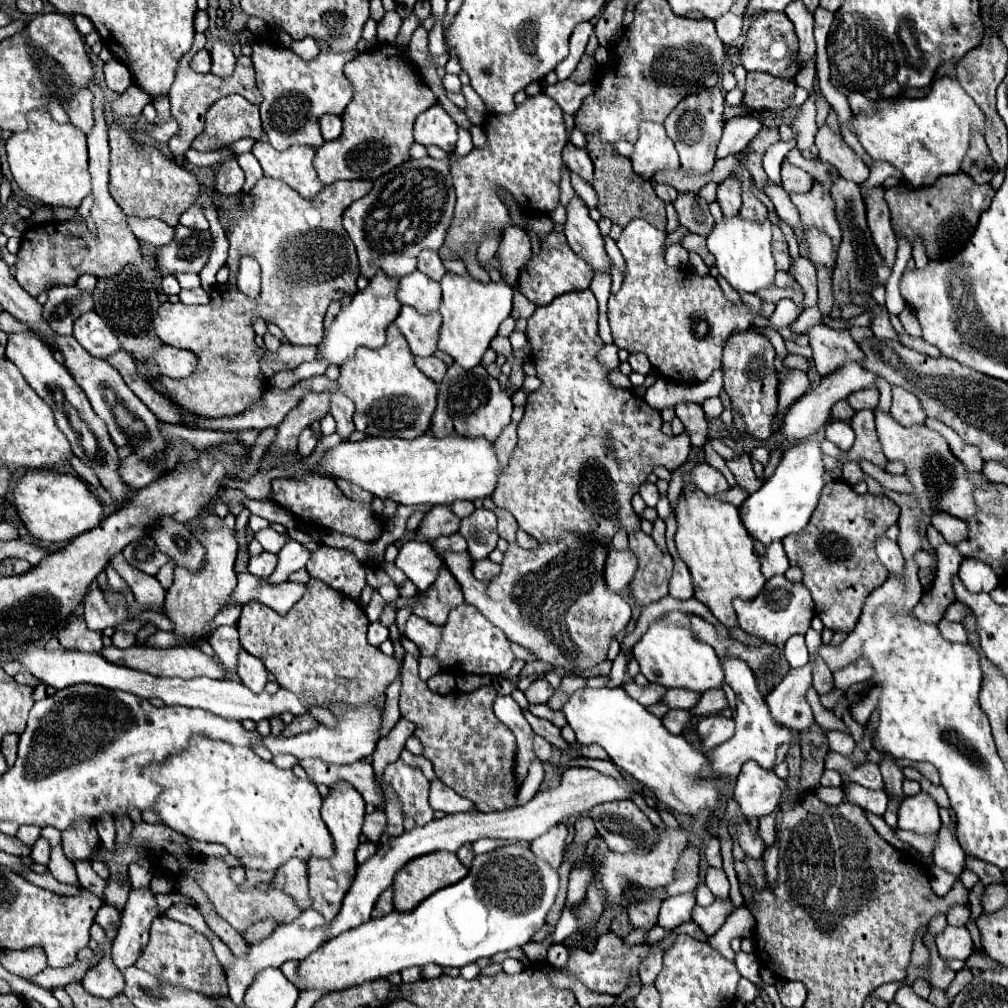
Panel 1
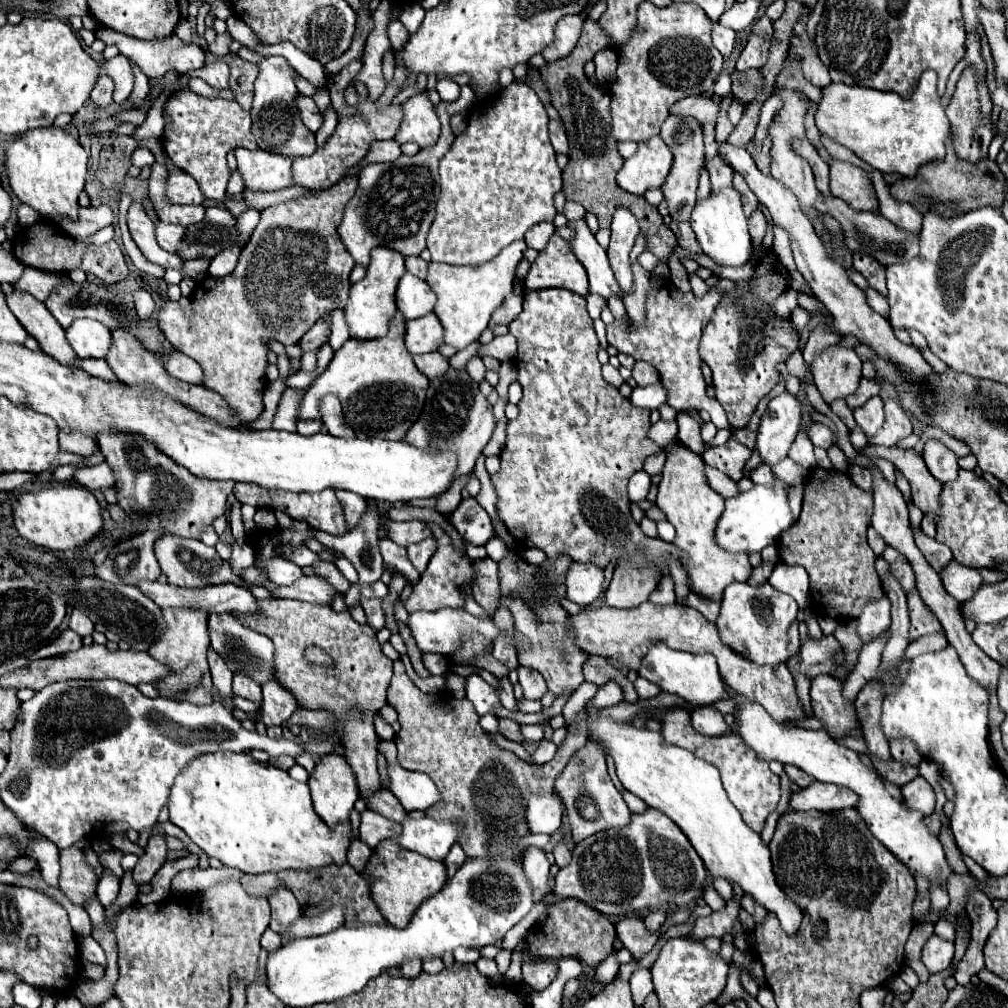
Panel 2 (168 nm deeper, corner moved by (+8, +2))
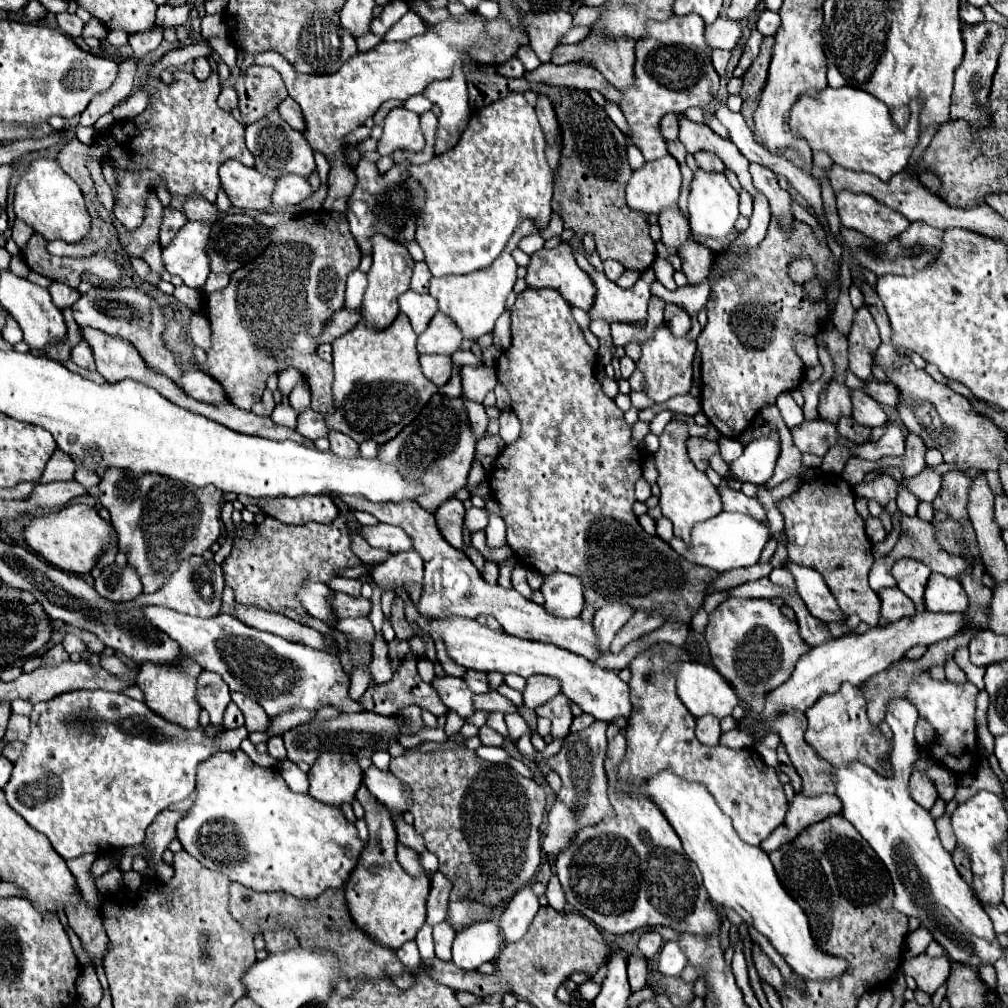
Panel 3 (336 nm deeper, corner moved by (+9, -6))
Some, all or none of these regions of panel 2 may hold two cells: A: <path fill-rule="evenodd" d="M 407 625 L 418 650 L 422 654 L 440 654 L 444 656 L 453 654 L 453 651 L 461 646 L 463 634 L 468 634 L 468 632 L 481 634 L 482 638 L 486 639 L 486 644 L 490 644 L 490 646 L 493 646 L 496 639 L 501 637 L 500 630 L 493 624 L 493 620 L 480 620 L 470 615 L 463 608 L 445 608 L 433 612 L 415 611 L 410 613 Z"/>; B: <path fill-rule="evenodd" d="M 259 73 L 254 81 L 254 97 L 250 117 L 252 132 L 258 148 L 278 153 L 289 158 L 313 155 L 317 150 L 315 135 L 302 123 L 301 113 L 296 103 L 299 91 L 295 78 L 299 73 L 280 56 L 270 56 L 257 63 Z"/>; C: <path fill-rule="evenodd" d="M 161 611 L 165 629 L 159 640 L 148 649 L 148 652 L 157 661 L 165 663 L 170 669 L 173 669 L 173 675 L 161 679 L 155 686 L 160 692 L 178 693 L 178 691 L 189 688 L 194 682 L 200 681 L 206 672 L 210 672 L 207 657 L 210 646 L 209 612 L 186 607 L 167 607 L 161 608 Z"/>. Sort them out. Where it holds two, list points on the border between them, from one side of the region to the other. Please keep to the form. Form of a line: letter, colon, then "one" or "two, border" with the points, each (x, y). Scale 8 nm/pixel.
A: one
B: one
C: one

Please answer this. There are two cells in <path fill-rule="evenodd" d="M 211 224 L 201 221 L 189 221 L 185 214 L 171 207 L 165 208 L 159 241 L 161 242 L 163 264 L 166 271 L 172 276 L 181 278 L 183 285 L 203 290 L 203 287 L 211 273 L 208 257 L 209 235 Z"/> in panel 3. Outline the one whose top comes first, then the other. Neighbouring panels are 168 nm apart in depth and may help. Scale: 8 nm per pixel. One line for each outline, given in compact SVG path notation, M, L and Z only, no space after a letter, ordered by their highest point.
M171 207L165 208L161 229L159 230L161 247L166 247L168 244L172 243L176 234L178 234L178 231L187 223L187 221L189 220L183 212Z
M187 221L161 253L166 271L181 278L183 285L199 291L203 290L211 273L208 257L210 232L209 223Z

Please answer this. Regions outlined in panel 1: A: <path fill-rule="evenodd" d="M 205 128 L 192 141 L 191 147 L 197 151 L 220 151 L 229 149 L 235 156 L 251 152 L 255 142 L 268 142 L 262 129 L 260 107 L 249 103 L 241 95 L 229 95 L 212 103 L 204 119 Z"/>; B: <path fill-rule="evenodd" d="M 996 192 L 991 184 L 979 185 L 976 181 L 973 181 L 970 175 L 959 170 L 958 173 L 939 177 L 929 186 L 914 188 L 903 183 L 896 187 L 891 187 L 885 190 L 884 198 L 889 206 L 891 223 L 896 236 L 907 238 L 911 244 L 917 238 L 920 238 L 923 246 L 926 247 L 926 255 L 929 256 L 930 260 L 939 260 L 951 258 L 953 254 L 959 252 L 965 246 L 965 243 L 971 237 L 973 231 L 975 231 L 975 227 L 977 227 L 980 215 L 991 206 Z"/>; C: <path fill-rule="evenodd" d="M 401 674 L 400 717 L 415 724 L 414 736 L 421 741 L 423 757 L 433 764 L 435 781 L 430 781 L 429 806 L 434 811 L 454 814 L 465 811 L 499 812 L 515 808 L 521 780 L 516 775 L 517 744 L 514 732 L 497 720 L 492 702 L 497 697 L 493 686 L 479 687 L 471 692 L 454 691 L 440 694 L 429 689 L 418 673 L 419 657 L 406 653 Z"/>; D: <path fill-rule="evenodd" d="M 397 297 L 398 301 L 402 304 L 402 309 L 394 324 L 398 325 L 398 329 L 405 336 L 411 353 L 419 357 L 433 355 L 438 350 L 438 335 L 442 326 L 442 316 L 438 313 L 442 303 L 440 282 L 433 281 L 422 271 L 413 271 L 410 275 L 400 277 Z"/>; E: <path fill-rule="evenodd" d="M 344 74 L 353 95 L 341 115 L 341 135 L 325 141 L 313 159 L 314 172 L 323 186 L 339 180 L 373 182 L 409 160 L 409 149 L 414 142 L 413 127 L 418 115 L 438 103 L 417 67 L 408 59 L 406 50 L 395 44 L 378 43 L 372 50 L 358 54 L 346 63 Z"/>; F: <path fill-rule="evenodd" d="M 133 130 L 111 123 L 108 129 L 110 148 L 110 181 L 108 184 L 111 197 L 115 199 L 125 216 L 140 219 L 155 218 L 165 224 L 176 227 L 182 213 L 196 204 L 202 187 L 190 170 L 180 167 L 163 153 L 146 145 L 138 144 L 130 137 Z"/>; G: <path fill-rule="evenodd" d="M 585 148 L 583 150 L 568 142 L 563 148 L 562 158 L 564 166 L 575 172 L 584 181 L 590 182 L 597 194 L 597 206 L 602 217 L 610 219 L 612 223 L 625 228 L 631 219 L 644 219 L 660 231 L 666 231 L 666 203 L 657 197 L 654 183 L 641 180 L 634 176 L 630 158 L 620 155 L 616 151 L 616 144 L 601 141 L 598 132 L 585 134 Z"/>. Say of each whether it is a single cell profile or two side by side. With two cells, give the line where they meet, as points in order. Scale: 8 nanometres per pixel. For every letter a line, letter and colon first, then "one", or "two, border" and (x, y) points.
A: two, border (256, 141), (246, 136), (232, 142), (228, 148)
B: one
C: two, border (436, 779), (439, 778), (461, 796), (467, 798), (476, 810)
D: two, border (402, 306), (408, 305), (421, 314), (434, 310), (437, 311)
E: one
F: one
G: two, border (586, 150), (593, 166), (591, 181)

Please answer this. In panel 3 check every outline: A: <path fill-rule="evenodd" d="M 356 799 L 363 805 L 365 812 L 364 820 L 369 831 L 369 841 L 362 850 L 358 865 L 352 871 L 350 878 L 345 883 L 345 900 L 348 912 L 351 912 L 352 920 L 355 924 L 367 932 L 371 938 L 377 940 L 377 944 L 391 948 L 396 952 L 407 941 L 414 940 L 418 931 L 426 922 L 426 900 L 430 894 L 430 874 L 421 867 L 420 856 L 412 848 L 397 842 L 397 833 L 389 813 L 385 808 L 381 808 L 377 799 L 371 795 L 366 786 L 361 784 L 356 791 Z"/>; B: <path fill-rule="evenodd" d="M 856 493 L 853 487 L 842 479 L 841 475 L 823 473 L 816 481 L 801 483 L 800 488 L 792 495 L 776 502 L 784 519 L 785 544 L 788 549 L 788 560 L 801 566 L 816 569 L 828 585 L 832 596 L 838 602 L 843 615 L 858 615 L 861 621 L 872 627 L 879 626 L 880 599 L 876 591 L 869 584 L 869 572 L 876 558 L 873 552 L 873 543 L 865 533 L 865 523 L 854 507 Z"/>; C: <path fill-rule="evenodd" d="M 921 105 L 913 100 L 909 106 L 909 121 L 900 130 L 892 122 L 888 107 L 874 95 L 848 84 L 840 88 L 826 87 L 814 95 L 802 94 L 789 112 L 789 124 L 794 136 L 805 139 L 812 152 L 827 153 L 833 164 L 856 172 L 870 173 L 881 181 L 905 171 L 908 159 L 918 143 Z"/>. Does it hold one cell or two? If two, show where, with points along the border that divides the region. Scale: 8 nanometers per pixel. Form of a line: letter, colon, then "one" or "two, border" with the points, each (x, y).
A: two, border (397, 842), (396, 857), (405, 872), (411, 876), (419, 874), (429, 876)
B: one
C: one

